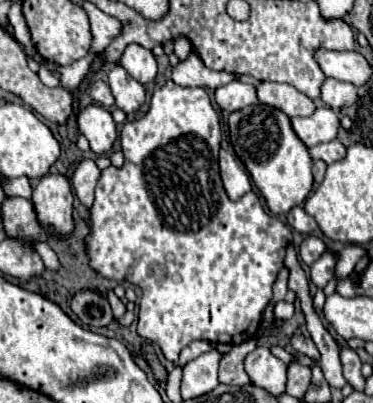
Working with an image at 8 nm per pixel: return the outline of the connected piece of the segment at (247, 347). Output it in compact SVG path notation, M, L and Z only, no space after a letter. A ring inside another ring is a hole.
M255 339L233 345L233 349L223 355L219 365L219 381L229 385L247 385L251 379L245 373L245 357L255 349Z

